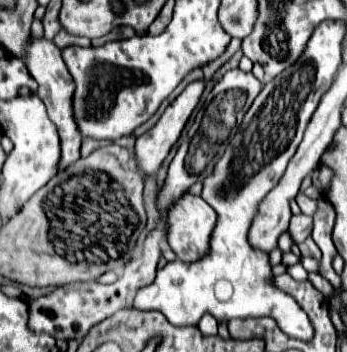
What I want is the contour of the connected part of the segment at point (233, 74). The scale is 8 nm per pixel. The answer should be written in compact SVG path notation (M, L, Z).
M231 69L231 71L227 71L227 73L223 75L223 79L213 87L213 91L209 93L209 97L215 97L215 95L219 95L219 93L223 93L223 91L233 91L233 89L243 91L243 93L247 95L247 103L245 103L245 107L237 113L237 121L239 121L239 117L243 117L243 113L251 107L255 95L261 91L261 87L263 87L261 81L259 81L253 73L245 73L245 71L241 71L241 69Z

